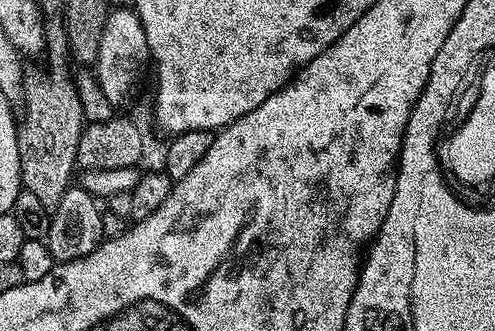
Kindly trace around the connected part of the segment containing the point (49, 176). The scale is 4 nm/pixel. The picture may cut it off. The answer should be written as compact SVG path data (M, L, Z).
M59 21L47 23L46 57L52 61L49 70L36 70L24 79L24 118L19 123L20 185L29 190L51 212L73 181L72 169L77 169L78 144L84 134L84 113L78 100L76 83L64 67L70 55L67 33Z

